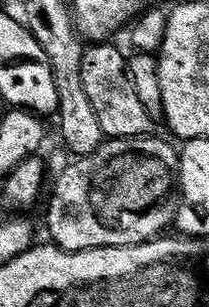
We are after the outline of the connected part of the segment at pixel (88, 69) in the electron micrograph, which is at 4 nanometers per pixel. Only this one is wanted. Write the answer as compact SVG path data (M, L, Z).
M106 40L85 46L85 55L81 65L83 92L95 108L95 126L98 131L110 138L140 138L154 133L155 119L147 116L147 108L139 101L135 84L131 84L129 75L129 58L112 41Z

